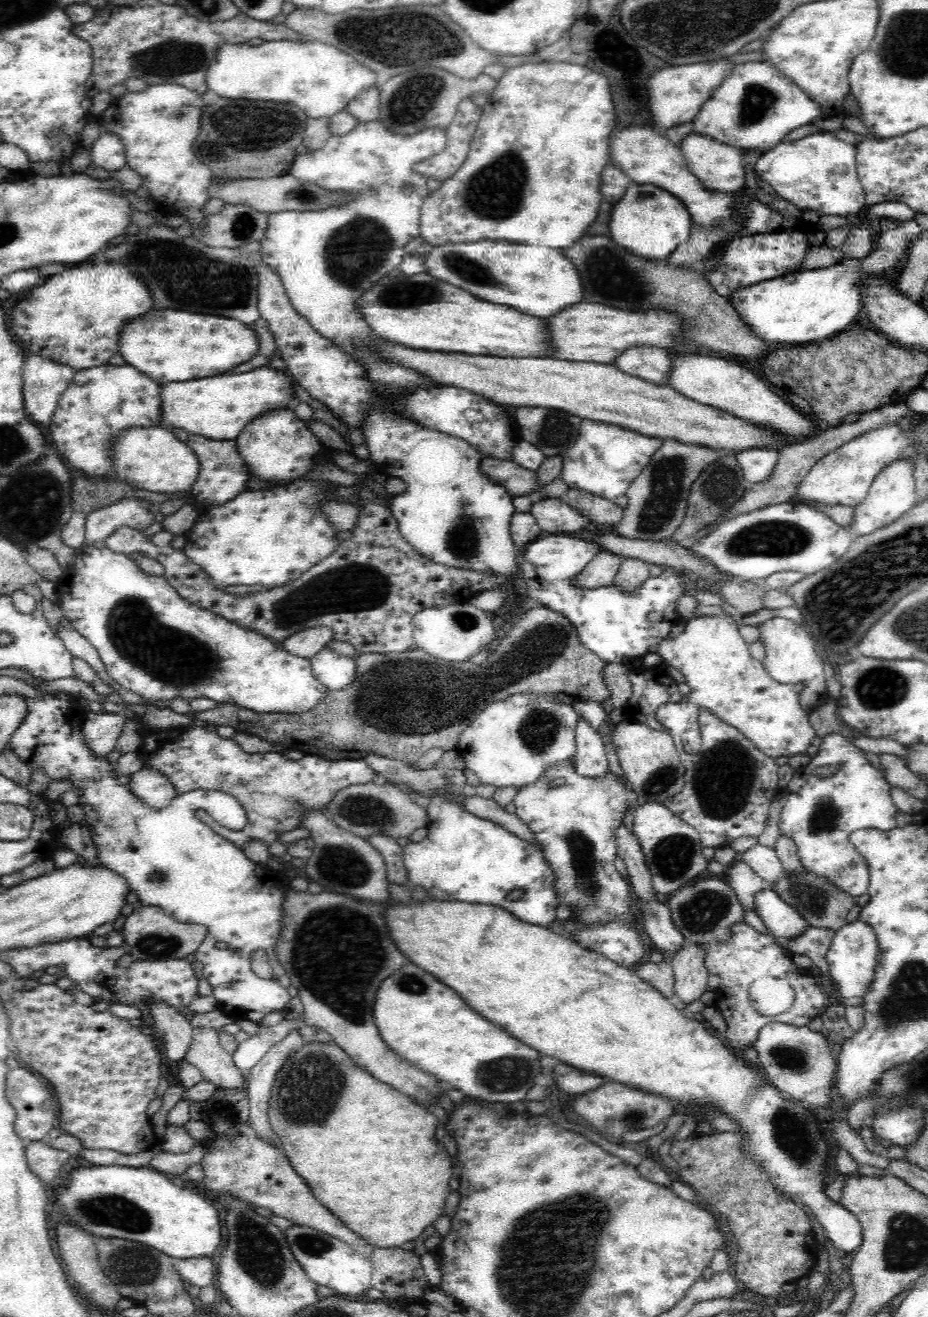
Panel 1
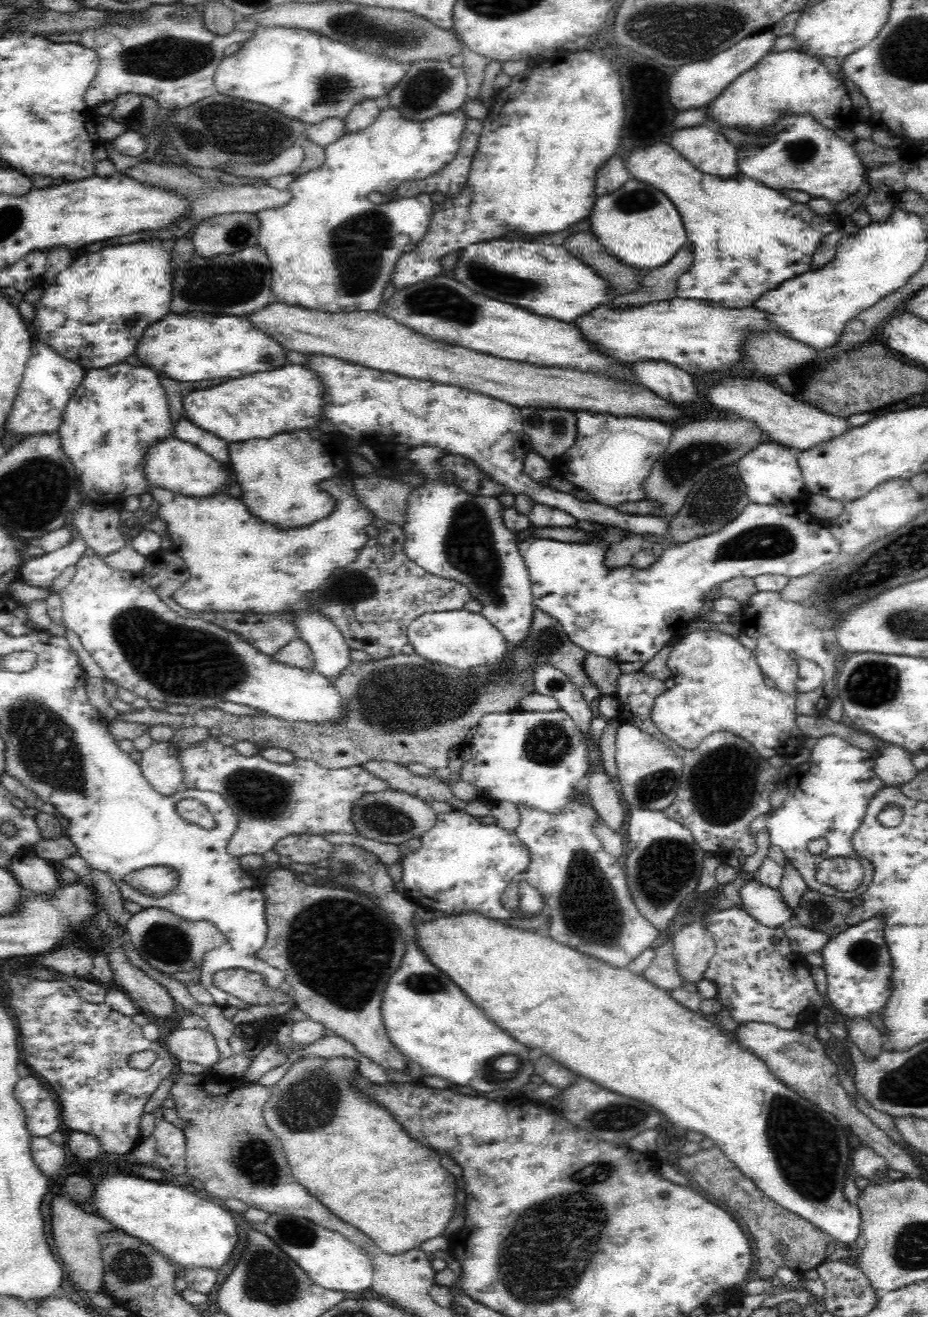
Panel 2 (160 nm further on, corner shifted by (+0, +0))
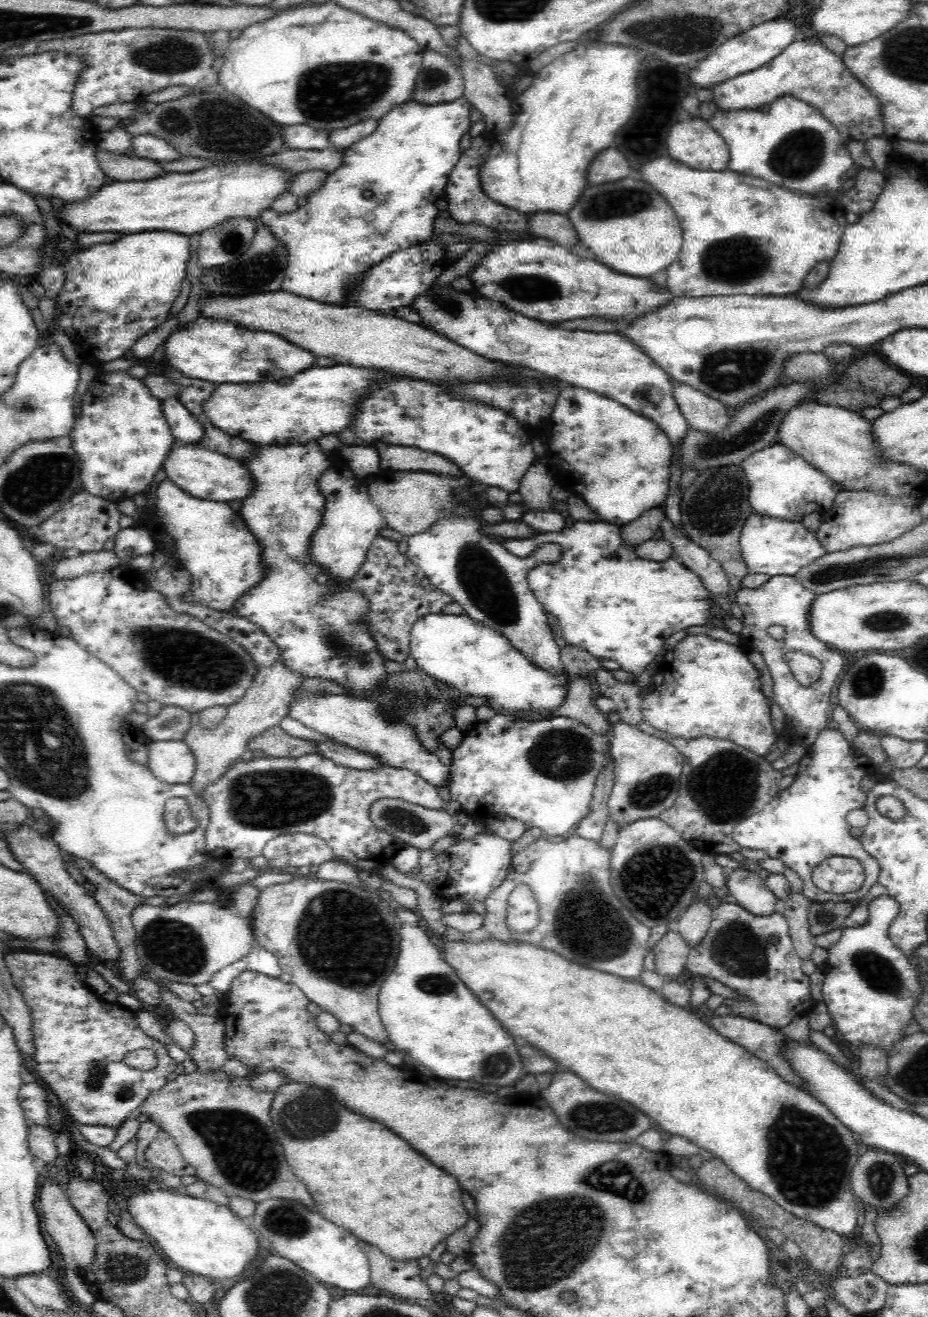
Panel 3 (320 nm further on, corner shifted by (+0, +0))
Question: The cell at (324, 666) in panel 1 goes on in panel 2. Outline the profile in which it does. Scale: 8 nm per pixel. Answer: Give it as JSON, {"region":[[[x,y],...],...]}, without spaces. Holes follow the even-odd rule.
{"region":[[[330,477],[325,481],[321,482],[321,489],[328,495],[332,496],[335,500],[333,504],[332,512],[328,513],[327,517],[321,518],[319,521],[313,521],[312,524],[301,526],[300,528],[292,529],[281,529],[277,525],[268,523],[268,521],[260,520],[259,517],[252,516],[247,505],[243,503],[240,498],[235,498],[230,494],[225,494],[224,492],[218,493],[217,495],[212,495],[211,497],[187,497],[184,495],[177,495],[176,493],[170,492],[165,488],[160,487],[150,487],[148,492],[153,496],[154,503],[158,504],[159,516],[166,523],[166,530],[170,536],[170,546],[169,552],[176,554],[186,566],[189,573],[189,580],[180,587],[176,592],[174,592],[174,600],[181,608],[185,610],[190,610],[196,613],[202,612],[264,612],[264,613],[289,613],[291,610],[292,614],[295,614],[294,623],[296,628],[299,628],[300,638],[310,647],[312,651],[316,671],[324,676],[328,681],[332,681],[344,668],[347,668],[351,663],[350,650],[344,635],[341,634],[338,627],[330,620],[328,617],[323,615],[318,615],[316,611],[310,611],[310,604],[306,603],[306,597],[310,593],[317,591],[322,584],[325,583],[330,577],[334,576],[334,570],[345,569],[350,562],[356,561],[358,555],[361,554],[361,550],[364,549],[365,542],[369,540],[366,528],[373,524],[374,514],[369,511],[366,507],[359,503],[359,500],[355,497],[353,493],[353,487],[348,486],[346,482],[340,482],[340,478]]]}

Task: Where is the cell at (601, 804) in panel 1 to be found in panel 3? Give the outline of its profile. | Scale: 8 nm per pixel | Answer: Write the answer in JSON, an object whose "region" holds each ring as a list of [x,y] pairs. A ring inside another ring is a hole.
{"region":[[[572,835],[570,840],[564,838],[564,842],[548,842],[548,838],[540,838],[530,844],[526,850],[516,854],[512,859],[512,866],[504,876],[499,887],[492,891],[484,899],[485,913],[482,915],[482,930],[488,933],[492,940],[502,942],[523,942],[533,944],[541,949],[557,953],[575,961],[576,964],[585,965],[596,971],[612,973],[624,979],[641,982],[641,974],[644,972],[644,960],[648,952],[647,940],[651,935],[651,928],[642,924],[632,913],[618,900],[610,883],[611,876],[611,852],[601,848],[598,841],[586,840],[578,835]],[[520,883],[527,884],[539,906],[540,922],[529,933],[512,933],[506,925],[506,908],[509,894]]]}

